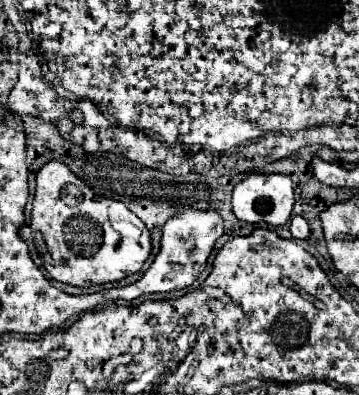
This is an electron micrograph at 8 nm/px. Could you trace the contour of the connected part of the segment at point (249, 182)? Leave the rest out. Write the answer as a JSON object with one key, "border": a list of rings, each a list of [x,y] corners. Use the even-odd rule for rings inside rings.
{"border":[[[251,174],[243,182],[239,182],[233,190],[233,212],[239,220],[251,222],[251,224],[273,224],[273,226],[283,226],[291,218],[291,208],[293,208],[293,182],[287,174]]]}

